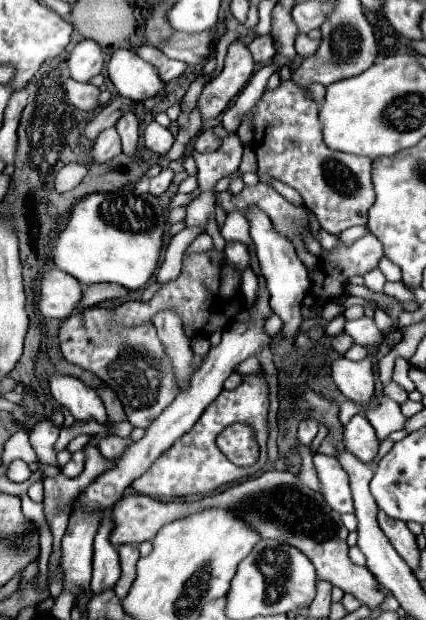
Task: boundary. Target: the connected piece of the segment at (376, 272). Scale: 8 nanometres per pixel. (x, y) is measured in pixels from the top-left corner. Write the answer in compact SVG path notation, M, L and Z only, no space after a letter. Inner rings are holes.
M375 268L374 270L366 273L363 278L365 280L365 287L368 288L370 291L375 293L383 292L386 278L378 268Z

